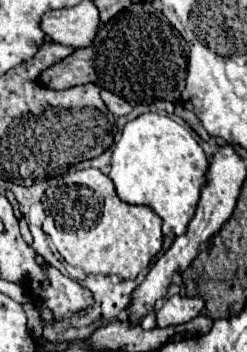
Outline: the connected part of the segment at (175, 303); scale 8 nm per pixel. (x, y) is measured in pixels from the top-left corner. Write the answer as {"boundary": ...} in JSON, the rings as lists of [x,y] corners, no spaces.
{"boundary":[[[173,295],[165,301],[165,305],[157,311],[157,327],[181,325],[205,311],[205,301],[201,297],[179,297]]]}

